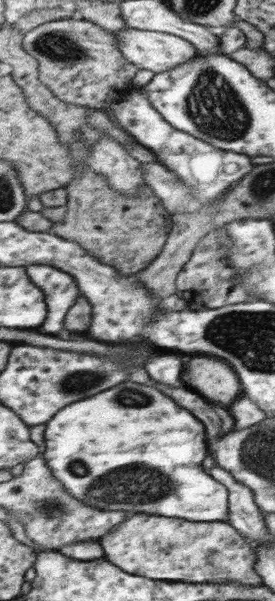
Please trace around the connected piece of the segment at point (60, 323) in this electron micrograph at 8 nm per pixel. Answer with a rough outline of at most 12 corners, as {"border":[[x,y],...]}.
{"border":[[31,264],[27,272],[43,289],[49,310],[37,330],[56,335],[81,295],[71,273]]}

